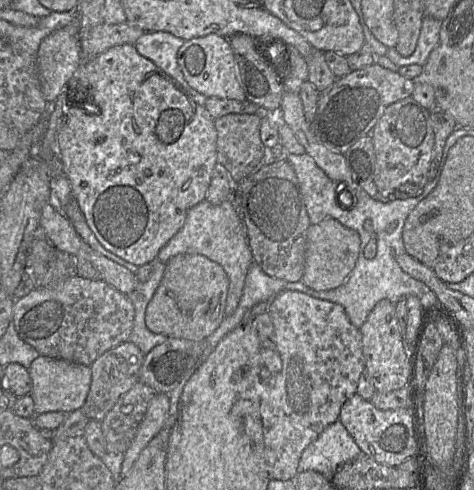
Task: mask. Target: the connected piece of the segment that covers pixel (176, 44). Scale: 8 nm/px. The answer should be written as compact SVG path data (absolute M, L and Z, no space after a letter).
M145 32L135 42L137 52L152 61L182 87L189 87L179 67L177 53L185 40L168 32Z

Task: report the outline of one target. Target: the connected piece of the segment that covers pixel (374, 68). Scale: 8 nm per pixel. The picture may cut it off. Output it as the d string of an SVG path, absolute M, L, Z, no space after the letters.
M376 63L360 70L351 70L320 92L316 115L310 123L311 131L329 150L344 154L359 138L370 134L389 105L412 96L416 81Z

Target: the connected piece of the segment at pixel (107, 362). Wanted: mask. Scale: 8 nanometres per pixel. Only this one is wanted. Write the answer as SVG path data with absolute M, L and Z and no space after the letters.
M125 341L99 356L91 365L91 385L81 410L89 420L102 421L118 399L139 381L145 355L131 341Z

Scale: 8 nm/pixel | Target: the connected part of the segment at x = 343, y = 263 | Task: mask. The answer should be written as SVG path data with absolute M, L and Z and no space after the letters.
M328 218L311 225L306 232L305 268L303 283L316 291L340 287L353 271L360 250L360 238L356 231L343 226L335 219Z

